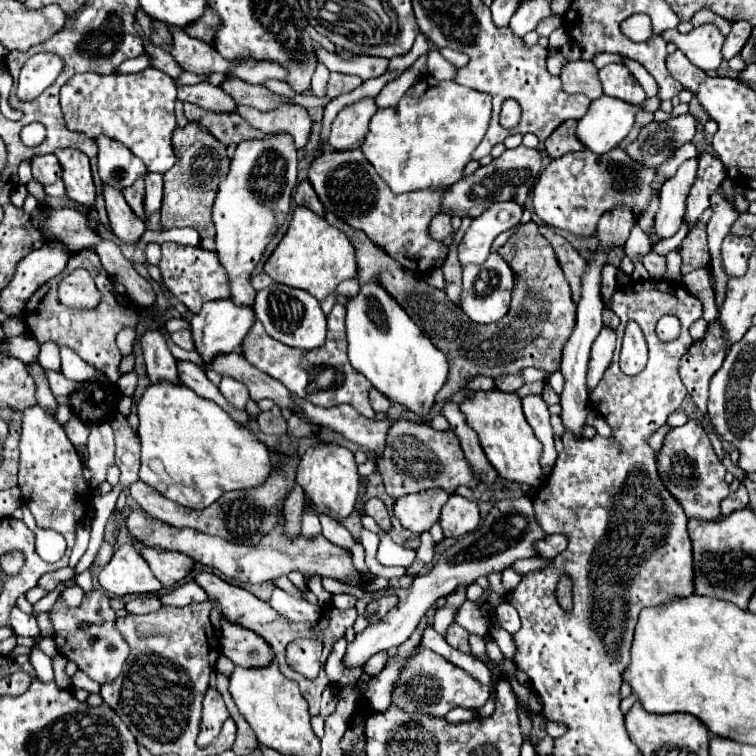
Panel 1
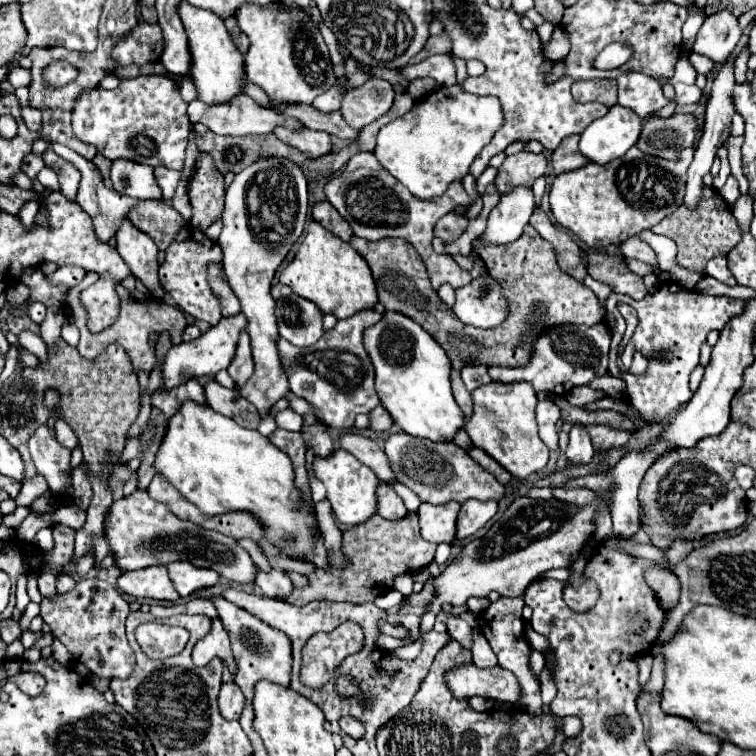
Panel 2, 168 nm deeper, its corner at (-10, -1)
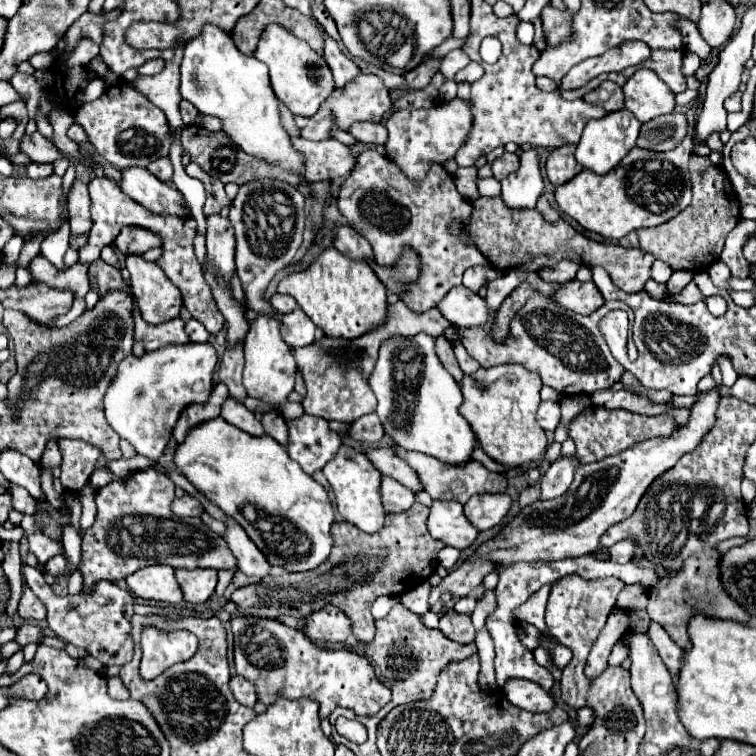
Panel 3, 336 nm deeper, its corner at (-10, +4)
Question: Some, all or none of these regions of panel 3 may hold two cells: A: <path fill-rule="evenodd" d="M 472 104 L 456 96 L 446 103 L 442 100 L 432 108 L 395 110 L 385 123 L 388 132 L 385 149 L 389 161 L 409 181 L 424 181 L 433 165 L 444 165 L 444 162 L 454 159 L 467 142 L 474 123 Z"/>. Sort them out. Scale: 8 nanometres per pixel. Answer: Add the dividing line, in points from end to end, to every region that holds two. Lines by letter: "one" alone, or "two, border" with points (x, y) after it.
A: one

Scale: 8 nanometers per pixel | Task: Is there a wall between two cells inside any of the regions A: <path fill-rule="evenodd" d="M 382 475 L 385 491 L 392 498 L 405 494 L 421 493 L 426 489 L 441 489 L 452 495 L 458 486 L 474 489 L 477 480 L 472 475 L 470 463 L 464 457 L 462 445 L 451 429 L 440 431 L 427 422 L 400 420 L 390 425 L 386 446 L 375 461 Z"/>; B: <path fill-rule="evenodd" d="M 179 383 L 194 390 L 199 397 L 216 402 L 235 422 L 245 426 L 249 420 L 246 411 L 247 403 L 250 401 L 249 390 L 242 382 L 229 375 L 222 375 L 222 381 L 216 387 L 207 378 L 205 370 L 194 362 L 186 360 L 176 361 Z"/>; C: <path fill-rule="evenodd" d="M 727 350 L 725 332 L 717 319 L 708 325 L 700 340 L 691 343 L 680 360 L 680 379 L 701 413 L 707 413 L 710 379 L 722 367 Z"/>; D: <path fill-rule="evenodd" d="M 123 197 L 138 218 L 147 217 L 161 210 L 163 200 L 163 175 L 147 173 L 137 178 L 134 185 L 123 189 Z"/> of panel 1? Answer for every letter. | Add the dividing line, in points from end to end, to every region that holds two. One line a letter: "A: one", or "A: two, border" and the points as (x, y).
A: one
B: two, border (218, 387), (219, 392), (231, 405), (245, 411)
C: one
D: two, border (145, 176), (143, 210), (147, 216)

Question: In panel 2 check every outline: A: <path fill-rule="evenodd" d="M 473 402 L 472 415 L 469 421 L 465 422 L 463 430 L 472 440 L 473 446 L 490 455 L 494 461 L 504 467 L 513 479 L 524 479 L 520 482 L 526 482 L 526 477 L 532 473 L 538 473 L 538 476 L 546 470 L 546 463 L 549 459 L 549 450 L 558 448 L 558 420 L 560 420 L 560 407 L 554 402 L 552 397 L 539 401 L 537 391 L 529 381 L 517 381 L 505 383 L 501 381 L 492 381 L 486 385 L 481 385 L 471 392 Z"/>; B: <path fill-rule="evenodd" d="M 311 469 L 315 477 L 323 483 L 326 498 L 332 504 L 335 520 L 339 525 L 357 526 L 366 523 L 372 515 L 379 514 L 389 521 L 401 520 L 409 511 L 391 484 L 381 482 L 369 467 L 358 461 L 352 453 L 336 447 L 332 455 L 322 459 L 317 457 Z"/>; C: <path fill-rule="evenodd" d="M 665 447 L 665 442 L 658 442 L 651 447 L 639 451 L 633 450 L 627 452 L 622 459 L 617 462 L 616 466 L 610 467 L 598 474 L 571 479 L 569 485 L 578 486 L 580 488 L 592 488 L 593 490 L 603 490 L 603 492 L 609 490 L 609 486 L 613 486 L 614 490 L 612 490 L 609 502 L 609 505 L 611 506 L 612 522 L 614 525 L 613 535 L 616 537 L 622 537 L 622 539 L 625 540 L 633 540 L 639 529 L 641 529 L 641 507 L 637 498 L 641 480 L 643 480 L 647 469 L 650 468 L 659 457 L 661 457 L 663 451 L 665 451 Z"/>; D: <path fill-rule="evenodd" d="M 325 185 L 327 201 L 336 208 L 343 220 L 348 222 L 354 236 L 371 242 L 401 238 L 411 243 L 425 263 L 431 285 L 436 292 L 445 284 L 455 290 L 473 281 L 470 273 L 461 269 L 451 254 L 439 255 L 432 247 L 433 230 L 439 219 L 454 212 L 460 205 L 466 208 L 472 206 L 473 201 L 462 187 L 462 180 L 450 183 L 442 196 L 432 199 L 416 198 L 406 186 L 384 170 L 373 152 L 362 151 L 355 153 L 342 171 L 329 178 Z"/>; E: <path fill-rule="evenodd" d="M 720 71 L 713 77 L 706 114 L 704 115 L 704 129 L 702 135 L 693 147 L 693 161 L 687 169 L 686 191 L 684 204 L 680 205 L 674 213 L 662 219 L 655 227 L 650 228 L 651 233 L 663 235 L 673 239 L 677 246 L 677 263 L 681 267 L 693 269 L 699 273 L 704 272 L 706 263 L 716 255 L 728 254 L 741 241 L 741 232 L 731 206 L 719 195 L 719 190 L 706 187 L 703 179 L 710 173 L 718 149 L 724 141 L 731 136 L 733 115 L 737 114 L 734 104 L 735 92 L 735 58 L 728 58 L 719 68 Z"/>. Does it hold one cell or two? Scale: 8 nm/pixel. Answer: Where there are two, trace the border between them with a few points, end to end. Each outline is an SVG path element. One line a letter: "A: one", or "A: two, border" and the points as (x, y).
A: two, border (539, 401), (534, 410), (538, 436), (548, 450)
B: two, border (381, 482), (376, 487), (377, 513)
C: one
D: one
E: two, border (703, 184), (698, 203), (695, 207), (690, 209), (684, 205)

